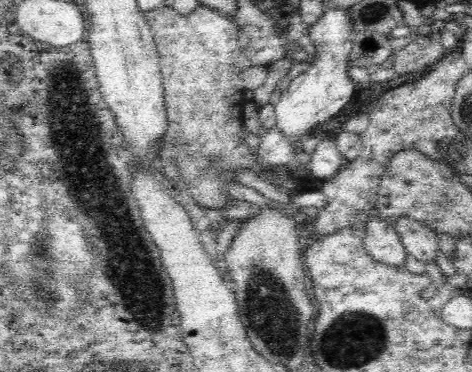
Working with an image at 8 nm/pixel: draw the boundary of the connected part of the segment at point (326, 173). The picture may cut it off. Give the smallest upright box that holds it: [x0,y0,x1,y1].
[307,140,345,178]

